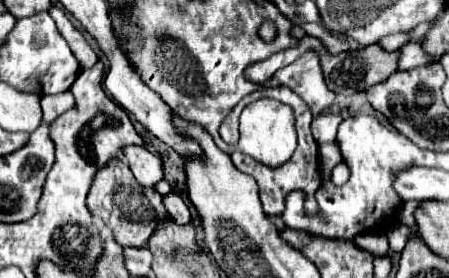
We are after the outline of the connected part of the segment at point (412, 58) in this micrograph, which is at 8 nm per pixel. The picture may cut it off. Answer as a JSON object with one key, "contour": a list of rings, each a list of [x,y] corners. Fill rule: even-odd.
{"contour":[[[418,42],[400,48],[400,62],[398,62],[400,70],[408,70],[408,68],[414,68],[414,66],[424,66],[428,62],[432,62],[432,56],[426,54]]]}

